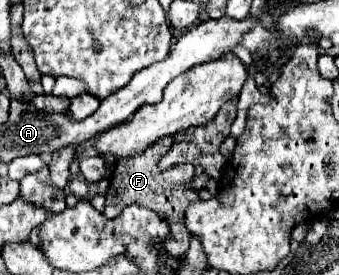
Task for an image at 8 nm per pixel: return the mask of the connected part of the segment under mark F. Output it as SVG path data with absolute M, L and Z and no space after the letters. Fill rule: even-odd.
M149 154L131 156L131 158L123 160L123 162L119 160L115 164L115 168L113 168L113 174L111 174L111 182L109 182L107 202L105 202L105 212L103 214L107 218L115 218L129 204L139 204L139 206L151 208L159 216L167 218L167 222L171 226L173 242L165 244L167 252L171 256L181 256L189 248L189 238L191 238L189 230L185 226L185 208L199 200L199 196L193 194L187 188L189 178L193 178L193 166L191 164L177 164L171 170L159 172L157 164L159 164L159 160L157 158L149 158Z

